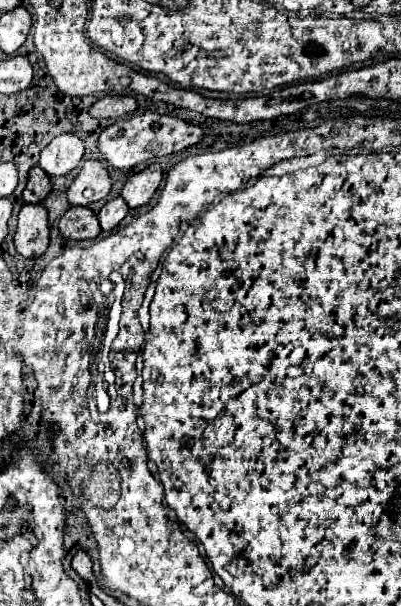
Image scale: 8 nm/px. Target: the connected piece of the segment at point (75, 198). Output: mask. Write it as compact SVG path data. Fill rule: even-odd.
M86 161L80 175L68 189L68 201L72 205L90 205L104 199L112 189L112 177L104 163Z

